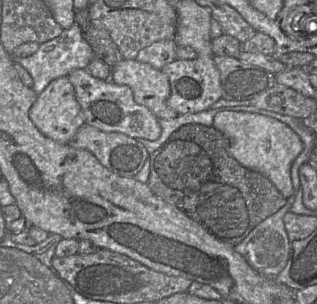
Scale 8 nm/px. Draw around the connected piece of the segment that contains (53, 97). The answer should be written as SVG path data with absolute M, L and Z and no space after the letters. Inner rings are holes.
M67 76L51 81L29 110L37 129L59 144L68 144L84 124L84 114Z

